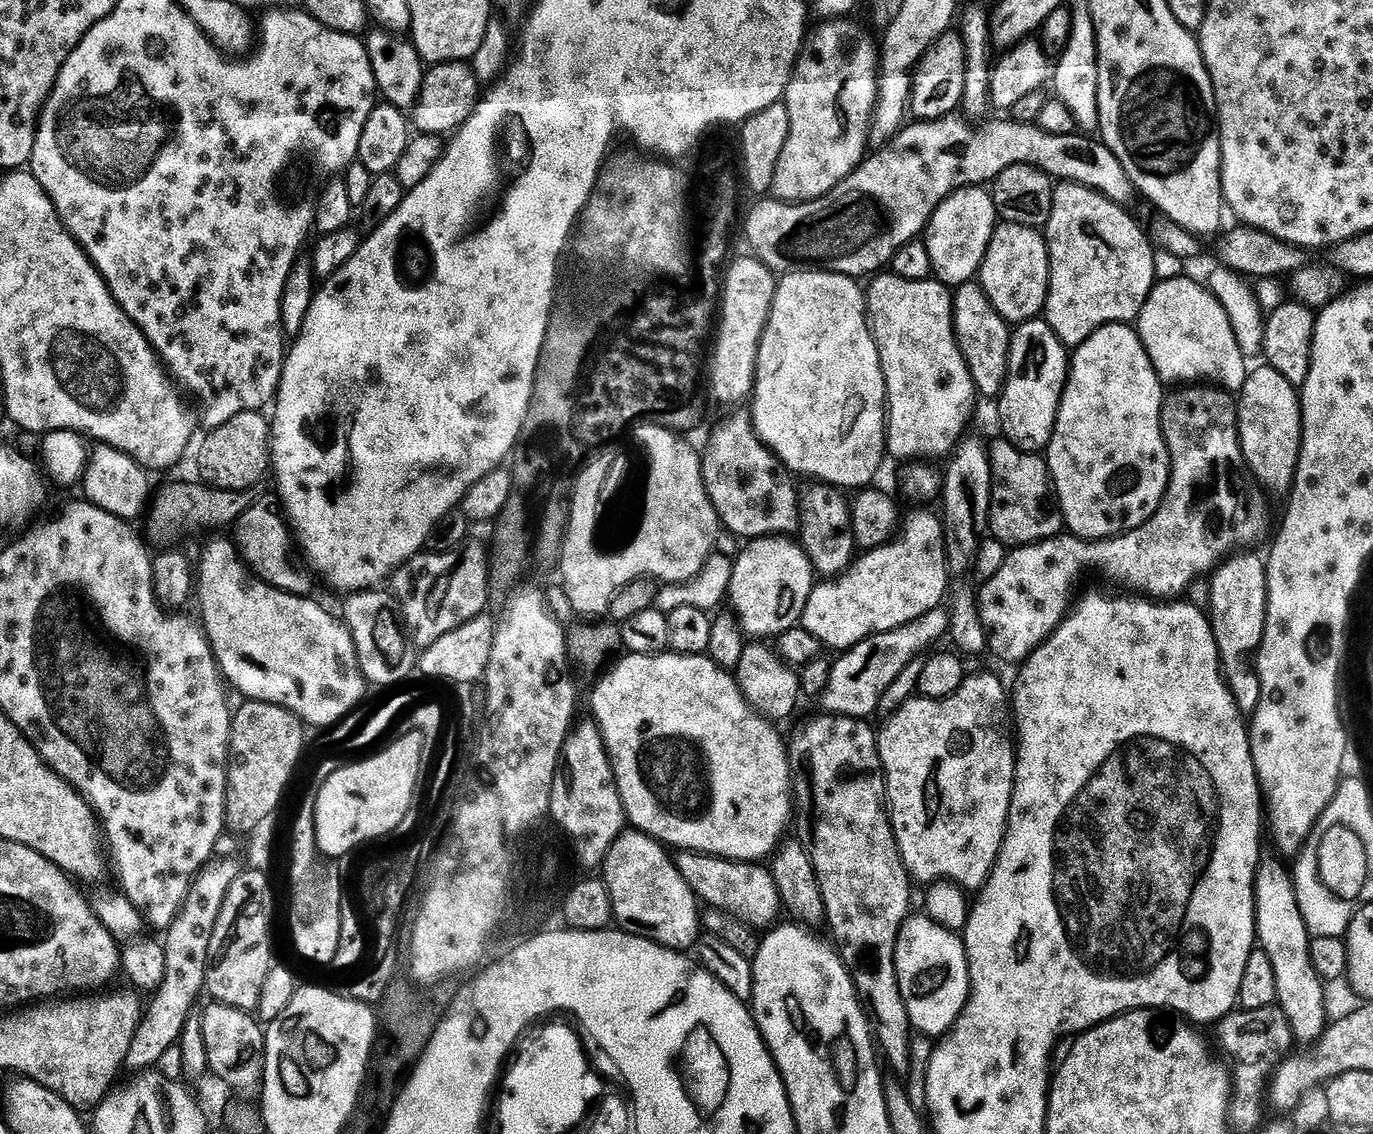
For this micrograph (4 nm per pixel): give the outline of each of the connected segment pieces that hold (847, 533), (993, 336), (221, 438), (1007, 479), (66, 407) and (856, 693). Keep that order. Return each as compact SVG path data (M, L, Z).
M814 482L808 487L809 490L804 490L800 498L798 540L812 564L813 571L822 578L835 578L851 567L856 554L851 505L845 493L830 484Z
M979 283L961 284L952 292L952 321L956 331L956 341L968 363L970 374L981 397L999 397L1008 377L1008 355L1013 329L1007 320L994 310L990 298L980 289Z
M263 411L259 412L243 412L234 418L230 418L230 422L226 422L222 426L211 429L207 433L208 437L200 444L200 476L199 479L205 485L213 488L221 488L222 491L246 491L255 489L260 479L263 478L264 472L270 468L270 420Z
M997 438L990 444L988 459L992 461L992 505L988 515L991 535L996 535L1007 546L1039 544L1041 540L1051 540L1053 536L1061 535L1062 517L1054 499L1054 485L1047 459L1035 452L1024 452L1003 438Z
M2 400L2 408L4 411L8 411L8 416L17 424L20 428L25 428L28 432L37 432L37 434L43 434L46 432L57 432L58 430L70 430L71 432L79 432L85 437L91 438L93 436L94 441L99 442L101 445L108 445L116 448L118 451L122 451L128 456L132 456L145 470L153 470L152 468L172 468L180 459L184 456L184 451L188 448L188 443L192 440L192 435L195 434L196 428L198 428L198 418L186 418L186 409L189 405L181 400L126 400L126 404L122 404L124 408L116 408L114 416L110 418L110 414L92 414L84 408L80 408L78 404L70 402L70 400Z
M943 607L922 614L909 624L898 626L894 630L878 632L868 636L852 648L841 651L837 660L831 661L830 678L823 692L818 697L825 713L833 716L854 716L857 718L871 717L871 712L880 704L880 699L888 692L888 687L908 668L908 663L919 652L931 649L932 643L942 636L949 635L949 613Z

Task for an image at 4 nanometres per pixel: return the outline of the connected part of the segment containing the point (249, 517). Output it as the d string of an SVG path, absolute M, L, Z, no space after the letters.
M256 499L253 505L242 513L240 519L234 524L234 529L236 528L234 543L253 575L278 590L304 596L304 580L296 580L296 570L292 565L294 540L277 501L272 500Z

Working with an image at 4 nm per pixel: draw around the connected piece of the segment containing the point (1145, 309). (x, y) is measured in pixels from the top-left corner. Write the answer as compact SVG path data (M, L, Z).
M1161 280L1152 293L1146 298L1134 327L1140 334L1140 341L1150 354L1150 362L1159 374L1161 381L1172 386L1192 386L1197 382L1207 382L1212 386L1219 386L1226 392L1239 394L1246 382L1250 371L1249 361L1239 349L1238 339L1234 338L1234 326L1230 326L1230 318L1214 298L1214 294L1203 283L1196 280Z

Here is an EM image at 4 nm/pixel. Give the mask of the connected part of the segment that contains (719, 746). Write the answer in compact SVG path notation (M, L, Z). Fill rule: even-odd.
M624 654L596 680L591 691L593 692L590 716L600 728L600 733L604 739L604 748L612 760L616 785L624 803L624 815L627 823L635 831L645 832L648 836L660 841L661 844L671 846L676 850L704 852L707 856L721 856L724 860L764 862L773 855L785 839L786 833L784 831L787 830L788 823L791 820L793 823L794 820L794 781L792 779L790 752L786 747L786 740L783 740L776 733L777 725L771 720L764 719L760 713L754 712L748 707L746 698L740 693L740 688L736 684L736 677L731 671L720 668L707 655L634 656Z

